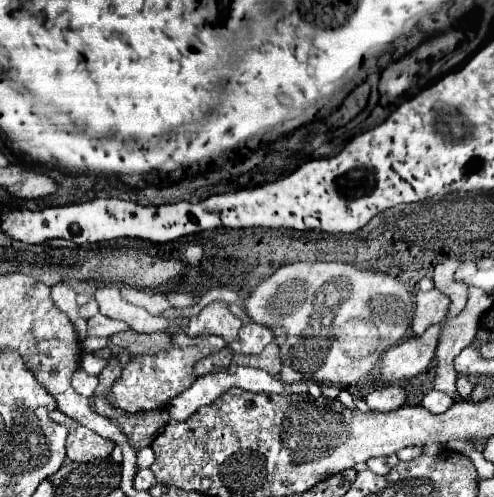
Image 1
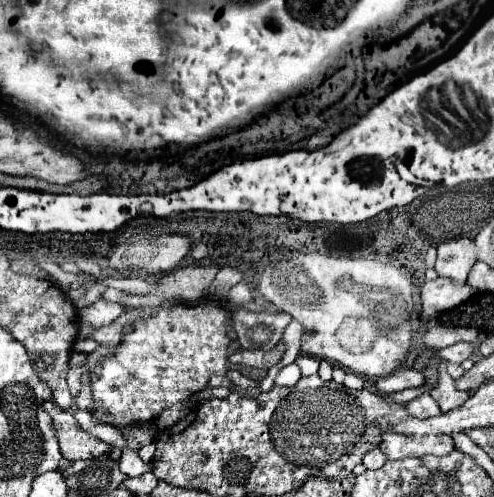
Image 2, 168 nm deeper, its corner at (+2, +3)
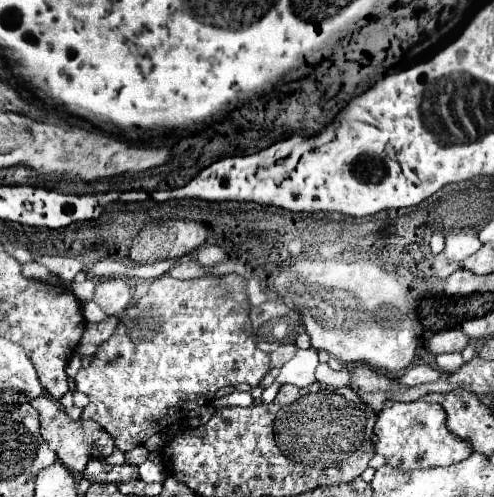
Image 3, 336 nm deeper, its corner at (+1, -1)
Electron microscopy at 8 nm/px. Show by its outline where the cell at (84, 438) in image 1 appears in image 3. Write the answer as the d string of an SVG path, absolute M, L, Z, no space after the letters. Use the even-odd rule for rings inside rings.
M41 395L37 399L31 401L31 405L39 411L39 421L41 421L41 435L47 441L47 445L57 453L59 461L63 461L71 471L79 473L85 469L87 461L89 461L89 449L95 447L101 451L103 457L111 455L111 451L115 449L115 445L111 443L109 433L105 433L99 425L95 425L93 421L85 421L85 419L77 419L73 421L69 415L63 413L63 409L59 409L59 405L55 401L51 401L49 397Z

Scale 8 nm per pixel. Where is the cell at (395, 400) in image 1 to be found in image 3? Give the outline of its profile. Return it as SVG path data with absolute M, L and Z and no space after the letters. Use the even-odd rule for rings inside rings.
M415 365L411 367L403 377L399 377L399 381L403 385L419 385L419 383L431 383L431 381L437 381L441 375L441 371L429 367L429 365Z

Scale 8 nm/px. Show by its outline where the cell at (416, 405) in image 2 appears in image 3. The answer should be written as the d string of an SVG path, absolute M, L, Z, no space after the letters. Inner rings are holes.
M387 401L383 409L377 413L375 419L375 451L385 457L391 467L409 471L421 467L439 467L439 465L453 465L467 459L473 449L471 443L455 437L447 429L447 417L441 405L427 403L427 401L413 401L413 403L397 403Z

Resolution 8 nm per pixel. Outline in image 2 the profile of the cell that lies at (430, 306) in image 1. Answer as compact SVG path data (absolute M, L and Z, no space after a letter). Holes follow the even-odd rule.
M438 277L422 285L422 323L436 319L440 313L458 307L472 295L468 283L458 285L450 279Z

